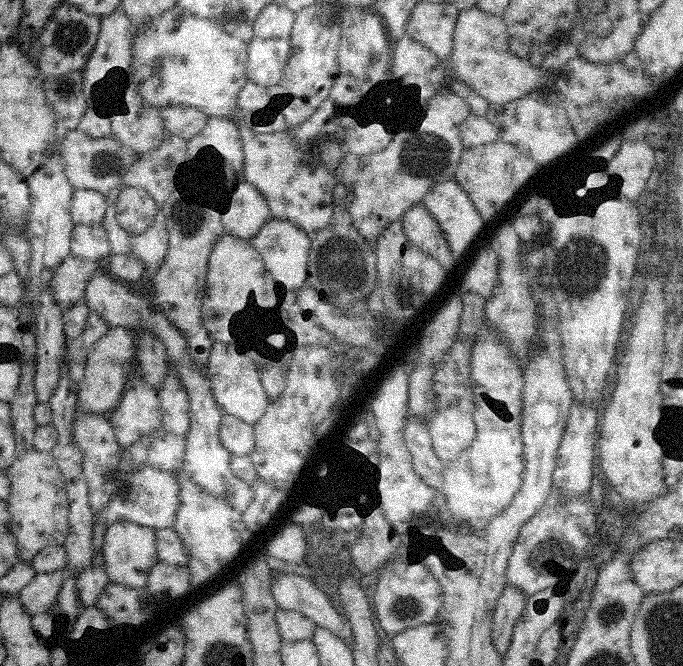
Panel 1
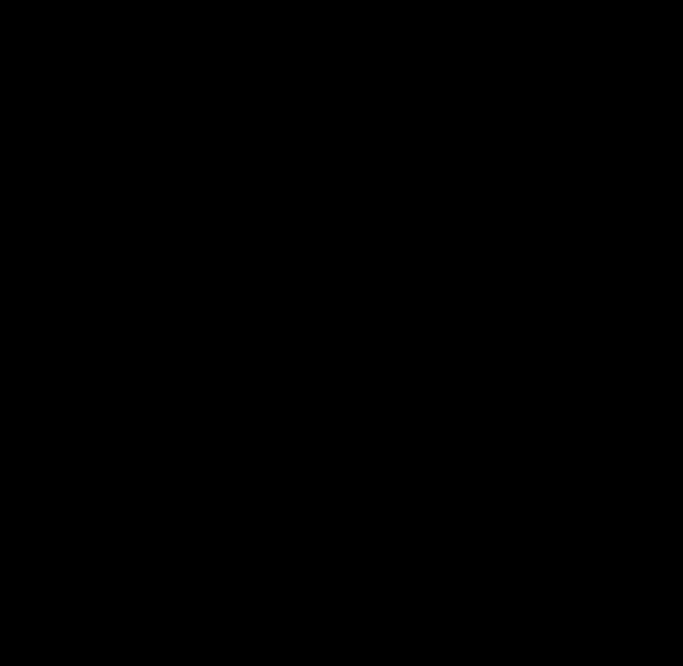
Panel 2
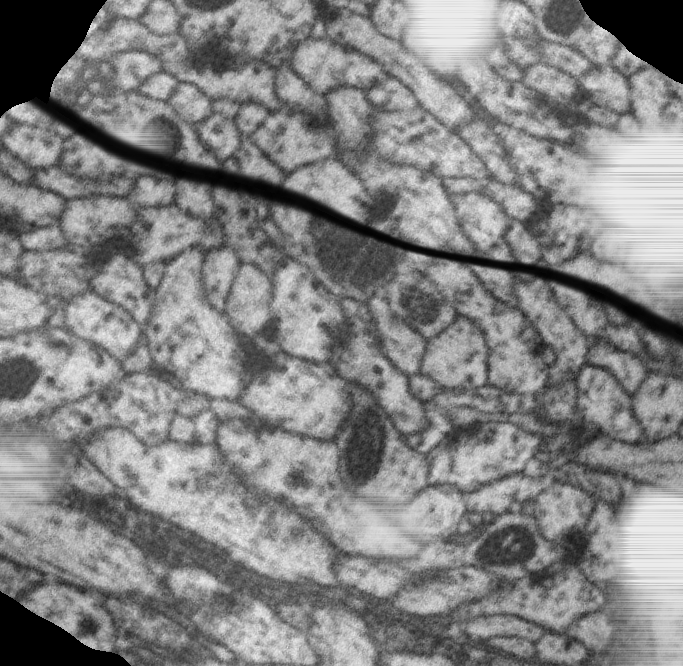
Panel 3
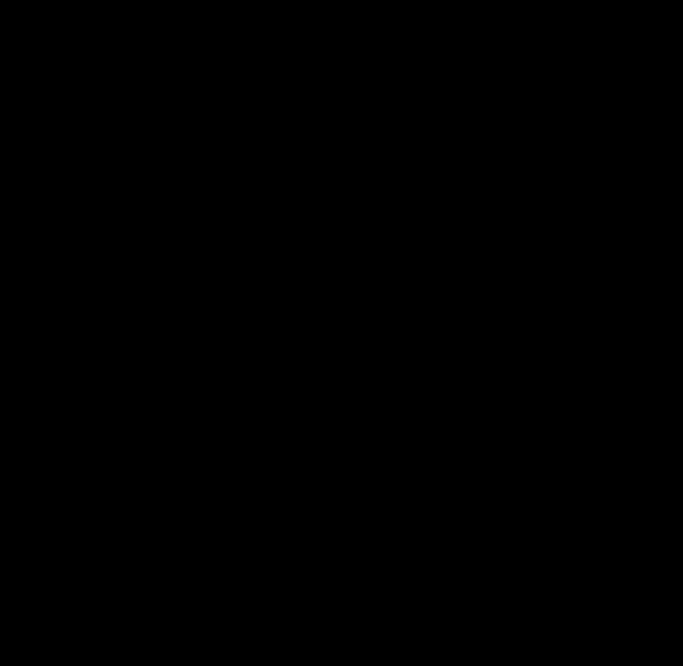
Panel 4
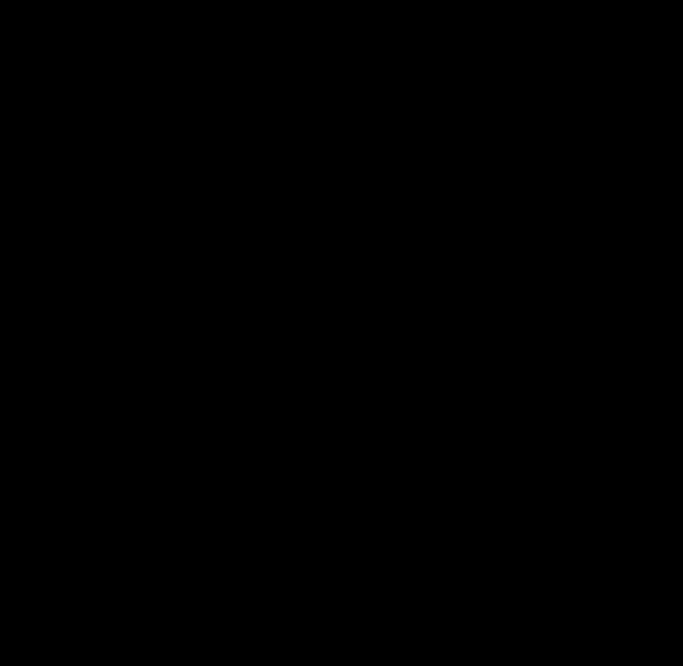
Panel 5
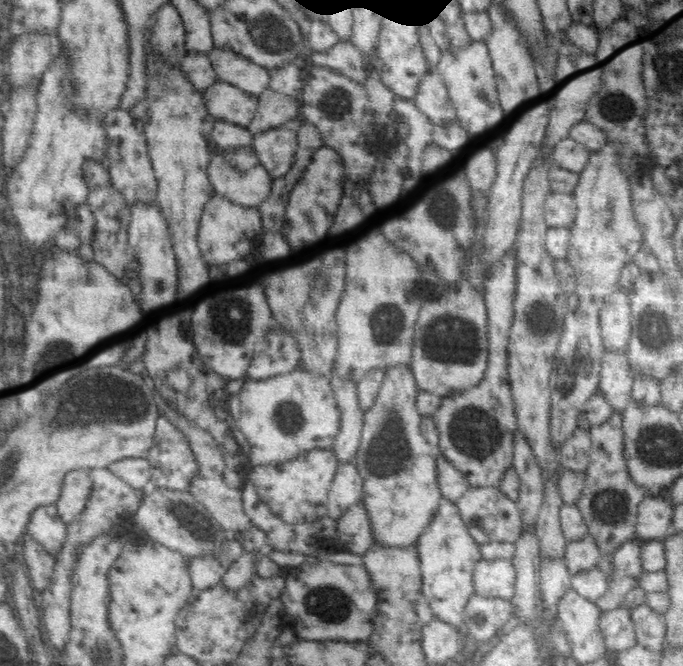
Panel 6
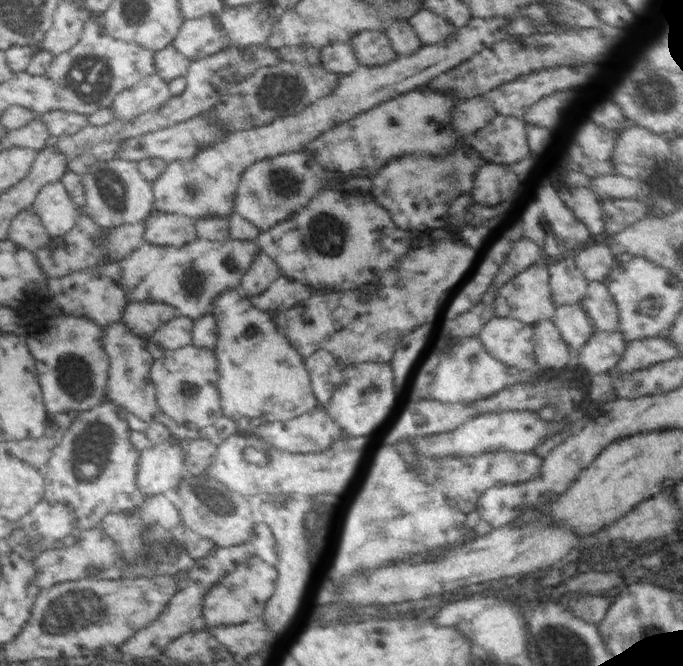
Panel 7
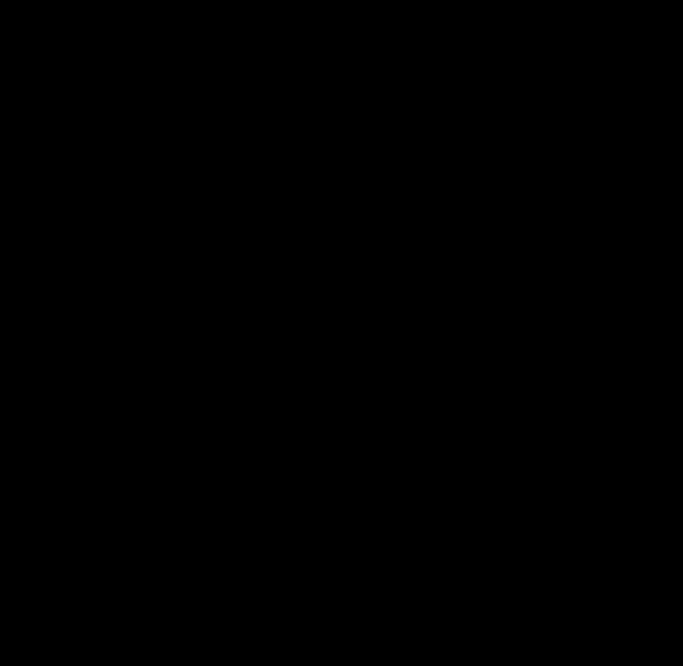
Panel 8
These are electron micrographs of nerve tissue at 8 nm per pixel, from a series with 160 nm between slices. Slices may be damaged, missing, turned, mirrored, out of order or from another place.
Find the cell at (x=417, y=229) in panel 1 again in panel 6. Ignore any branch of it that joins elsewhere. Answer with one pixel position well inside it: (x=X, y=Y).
(x=228, y=231)

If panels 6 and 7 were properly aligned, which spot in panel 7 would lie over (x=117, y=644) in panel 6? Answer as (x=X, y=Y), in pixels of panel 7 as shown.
(x=83, y=591)

